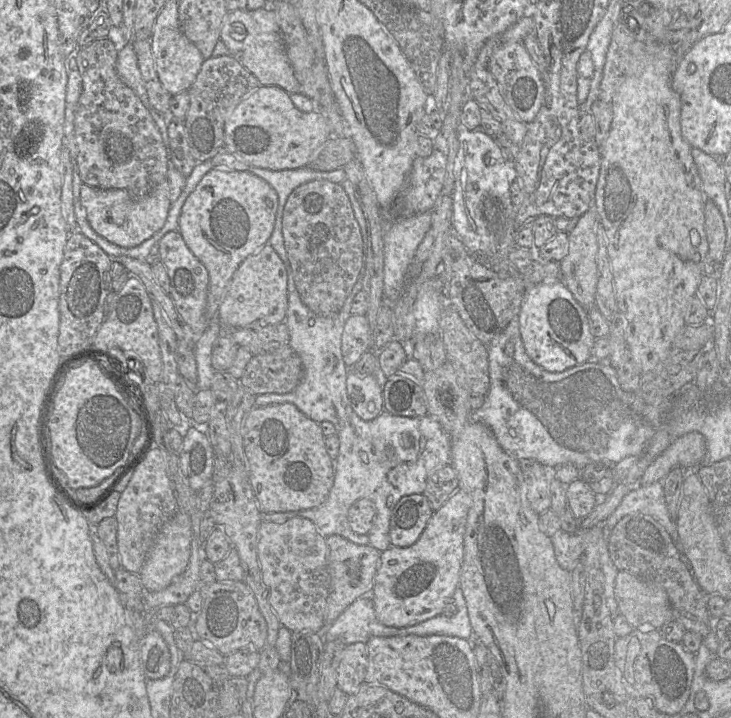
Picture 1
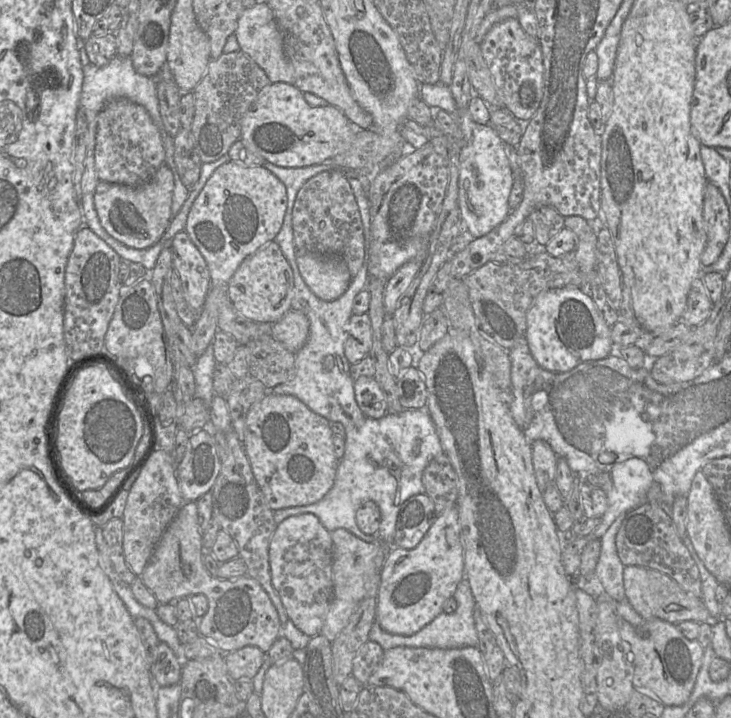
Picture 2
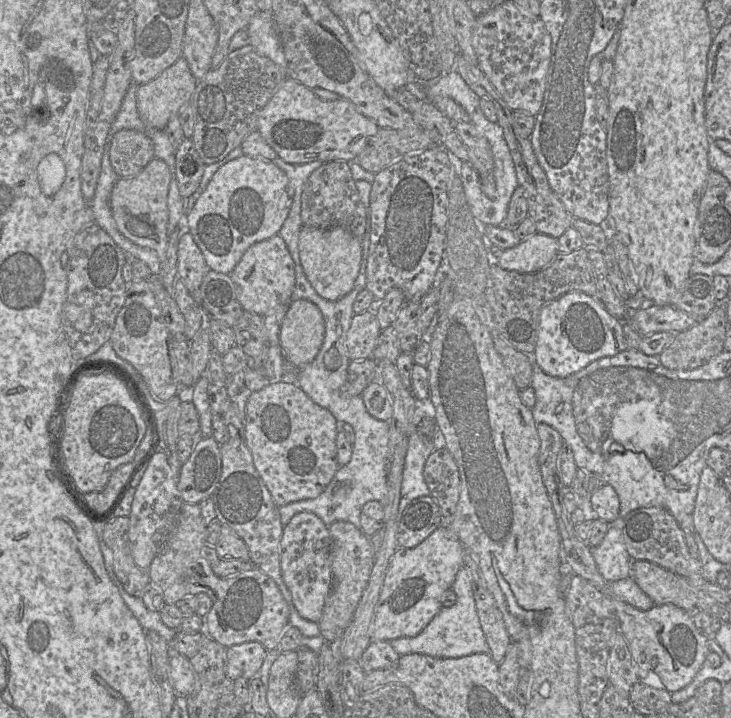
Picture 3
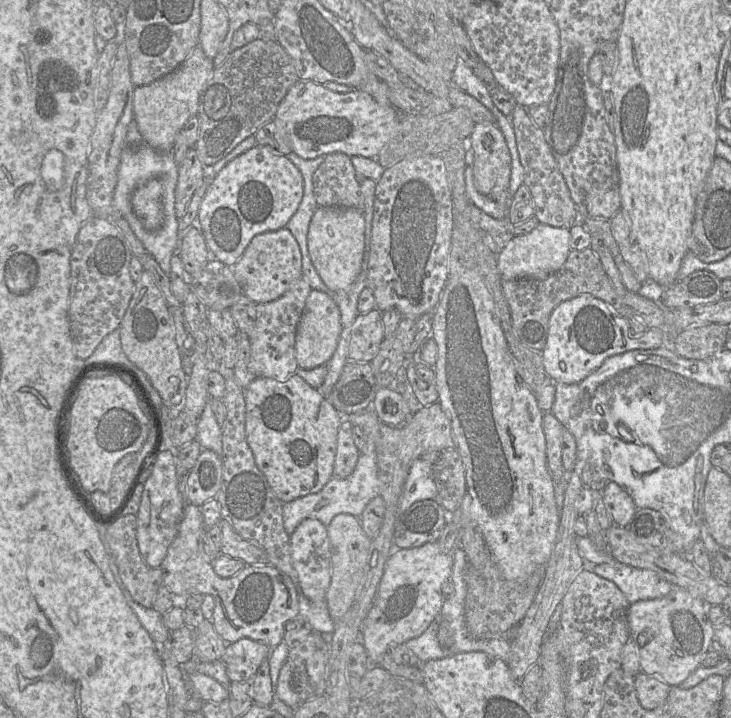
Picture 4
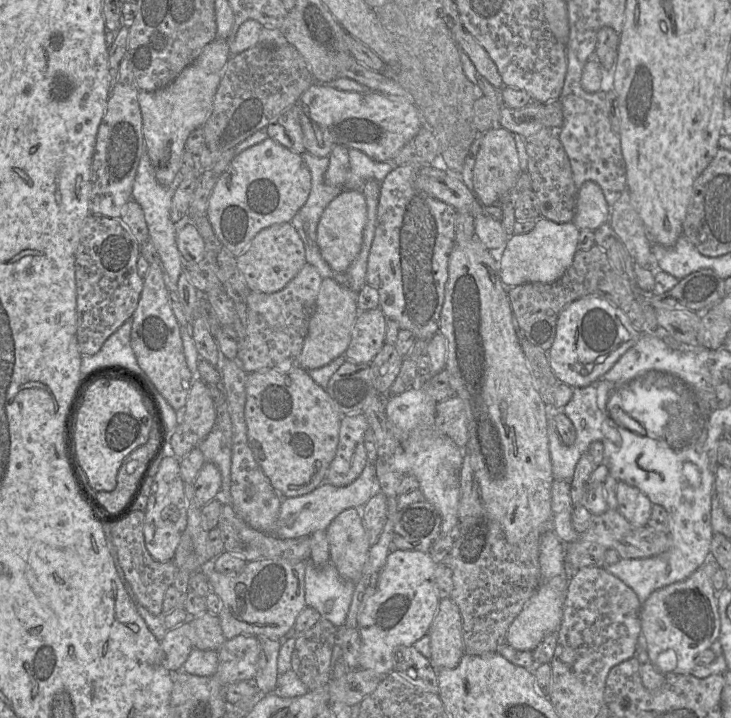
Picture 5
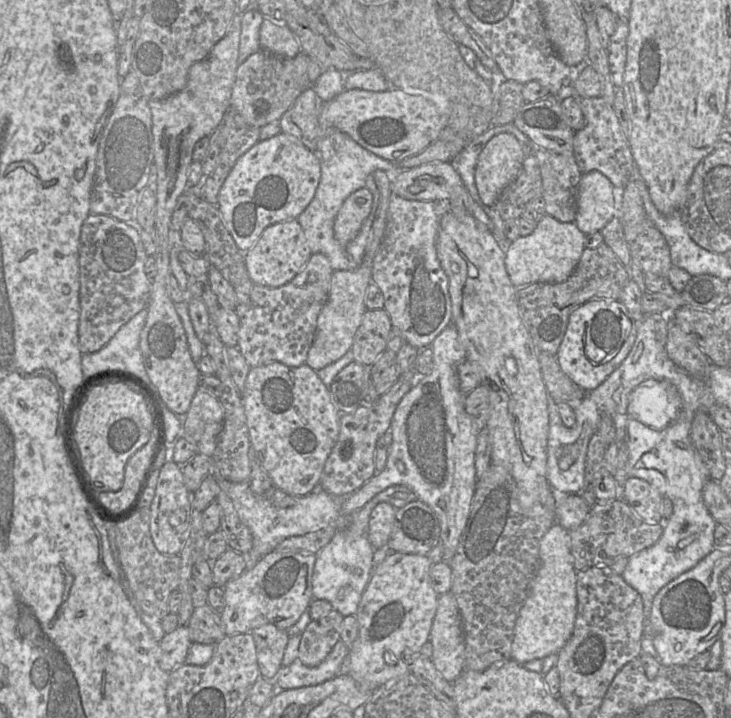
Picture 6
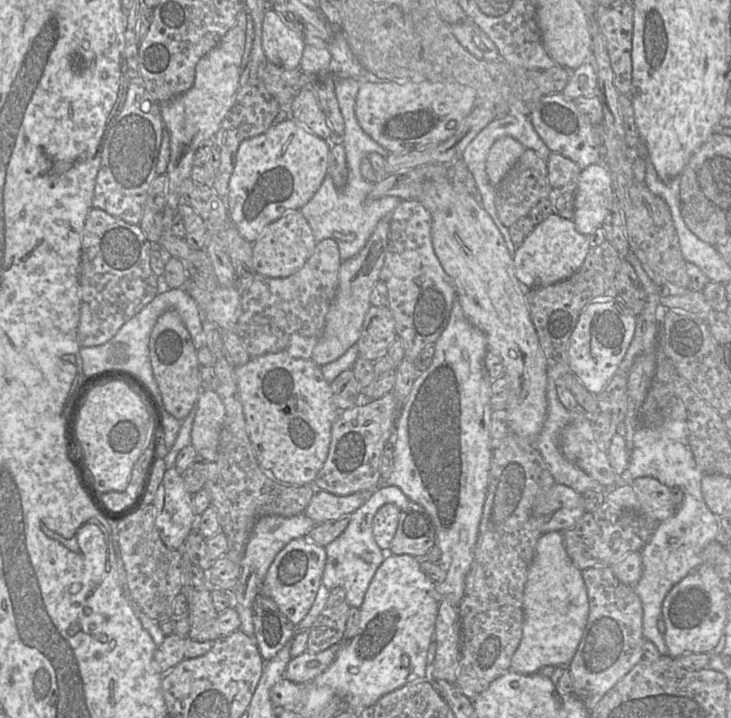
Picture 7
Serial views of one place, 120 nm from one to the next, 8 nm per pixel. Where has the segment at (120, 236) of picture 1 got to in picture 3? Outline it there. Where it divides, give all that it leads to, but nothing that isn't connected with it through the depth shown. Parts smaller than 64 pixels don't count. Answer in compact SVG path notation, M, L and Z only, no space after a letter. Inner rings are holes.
M154 158L136 176L119 178L110 196L110 207L116 226L120 233L136 245L153 249L160 262L166 259L168 245L168 192L171 171L159 158Z

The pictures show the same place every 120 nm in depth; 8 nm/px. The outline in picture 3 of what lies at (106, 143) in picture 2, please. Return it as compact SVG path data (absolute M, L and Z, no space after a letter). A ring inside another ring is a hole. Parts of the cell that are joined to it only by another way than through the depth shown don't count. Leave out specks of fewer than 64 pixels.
M124 129L109 137L107 152L119 178L138 175L155 158L154 146L144 131Z

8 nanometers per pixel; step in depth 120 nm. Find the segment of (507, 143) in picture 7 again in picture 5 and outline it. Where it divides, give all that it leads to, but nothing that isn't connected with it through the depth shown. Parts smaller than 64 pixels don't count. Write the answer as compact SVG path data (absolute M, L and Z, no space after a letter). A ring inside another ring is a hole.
M503 127L492 128L482 134L482 142L473 168L473 186L483 206L497 204L515 185L521 173L514 134Z

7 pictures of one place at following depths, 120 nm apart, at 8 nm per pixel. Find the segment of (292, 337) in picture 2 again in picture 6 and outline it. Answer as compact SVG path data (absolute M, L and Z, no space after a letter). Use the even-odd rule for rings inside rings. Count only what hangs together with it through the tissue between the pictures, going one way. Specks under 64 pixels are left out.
M376 170L372 175L379 190L379 200L364 258L357 268L337 270L332 274L328 299L318 315L315 337L305 361L315 371L334 363L351 349L357 329L367 310L364 297L367 287L372 282L373 259L385 234L392 181L392 176L383 170Z

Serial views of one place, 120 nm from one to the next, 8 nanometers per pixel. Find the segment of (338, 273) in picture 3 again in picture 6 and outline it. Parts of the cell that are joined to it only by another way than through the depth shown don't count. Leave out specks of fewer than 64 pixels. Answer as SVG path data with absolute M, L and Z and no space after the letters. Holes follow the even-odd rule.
M367 188L351 193L339 209L333 226L335 239L343 246L352 241L371 212L373 195Z

